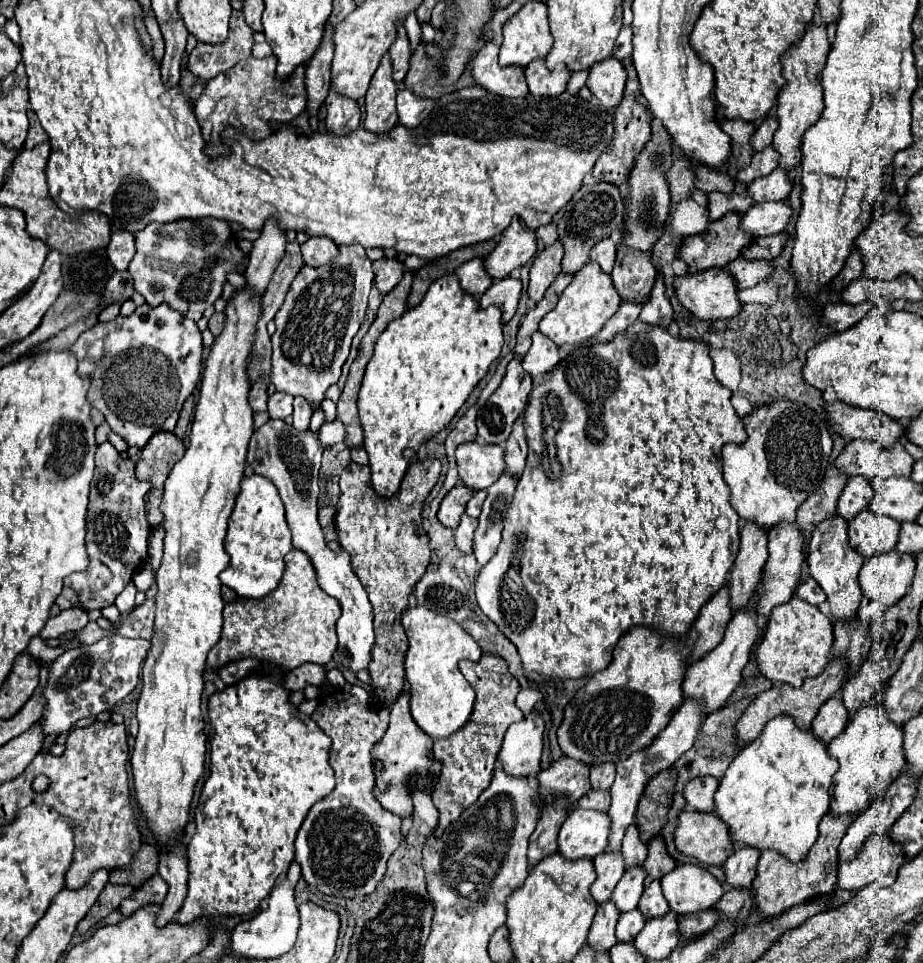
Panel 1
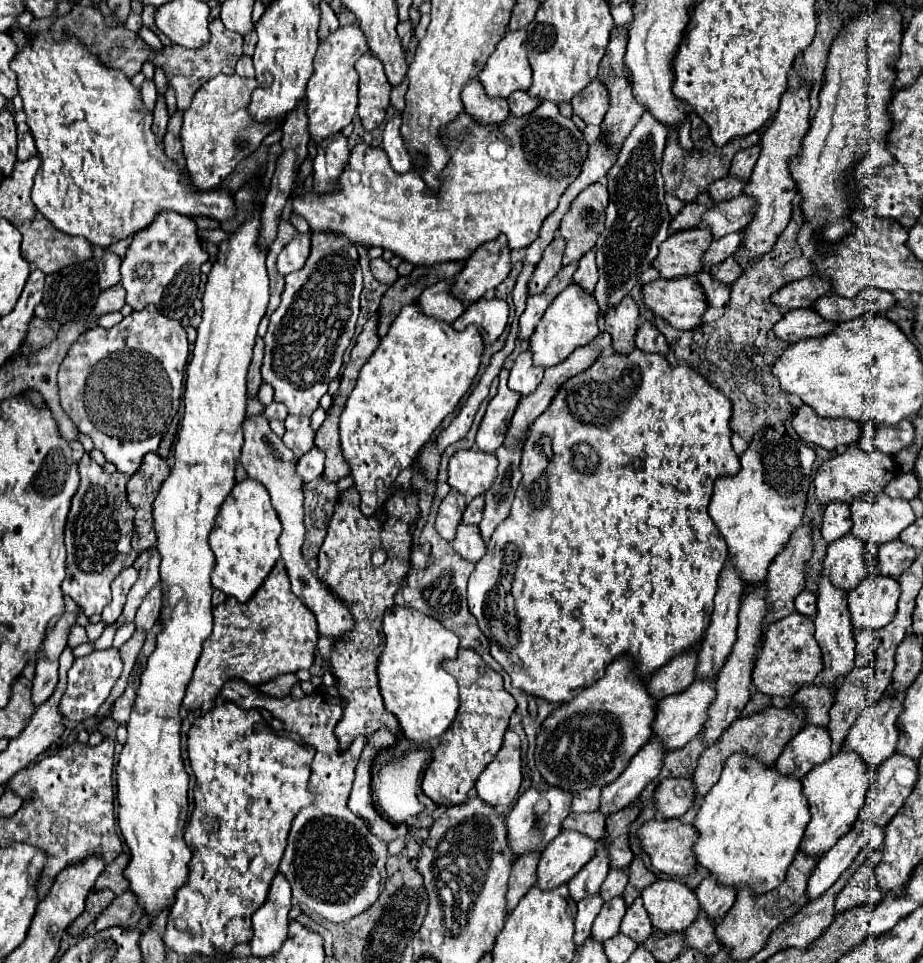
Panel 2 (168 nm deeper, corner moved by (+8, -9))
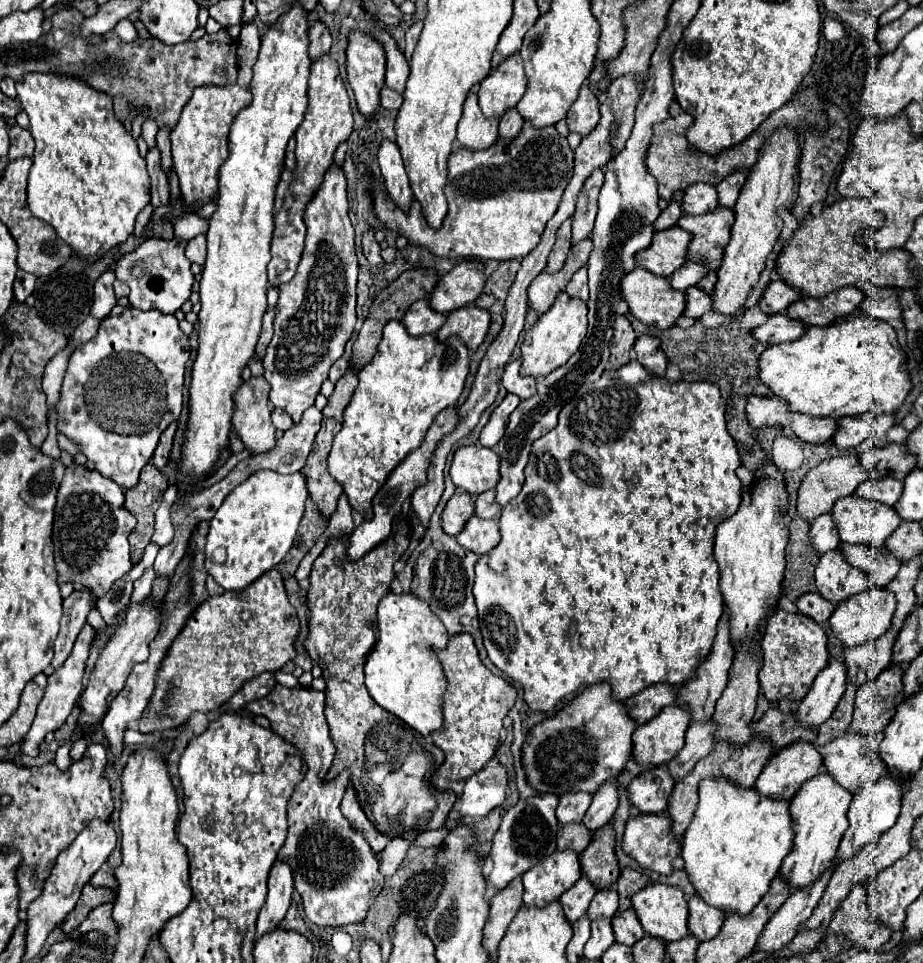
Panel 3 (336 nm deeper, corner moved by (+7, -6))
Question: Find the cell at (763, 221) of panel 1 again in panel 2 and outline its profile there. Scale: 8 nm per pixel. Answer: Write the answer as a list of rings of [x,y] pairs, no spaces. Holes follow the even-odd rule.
[[[739,230],[735,234],[727,234],[719,240],[713,240],[707,254],[703,256],[705,270],[711,270],[711,266],[715,266],[715,264],[723,262],[725,258],[733,256],[735,250],[739,250],[739,246],[743,246],[743,238],[745,238],[745,234],[743,234],[743,230]]]

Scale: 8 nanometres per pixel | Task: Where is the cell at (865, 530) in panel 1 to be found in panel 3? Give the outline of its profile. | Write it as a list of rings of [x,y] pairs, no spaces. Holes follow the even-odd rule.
[[[840,549],[830,551],[820,557],[814,573],[818,593],[834,603],[840,603],[856,593],[864,585],[864,575],[846,563]]]

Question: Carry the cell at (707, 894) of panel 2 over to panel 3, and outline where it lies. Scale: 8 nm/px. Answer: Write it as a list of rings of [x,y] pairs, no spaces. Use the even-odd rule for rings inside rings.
[[[694,895],[688,901],[688,909],[690,909],[690,917],[688,917],[690,935],[694,935],[700,943],[718,935],[724,923],[724,913],[720,909],[706,905],[698,895]]]

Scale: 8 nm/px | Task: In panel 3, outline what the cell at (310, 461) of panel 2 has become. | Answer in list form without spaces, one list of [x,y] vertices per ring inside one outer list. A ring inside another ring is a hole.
[[[256,471],[252,473],[244,483],[240,483],[230,495],[224,499],[222,507],[216,511],[214,519],[210,521],[208,541],[206,541],[206,571],[214,577],[218,585],[222,585],[226,591],[242,591],[250,583],[254,583],[260,575],[274,569],[290,551],[298,523],[304,515],[304,501],[308,497],[304,475],[302,473],[290,473],[280,475],[274,471]]]

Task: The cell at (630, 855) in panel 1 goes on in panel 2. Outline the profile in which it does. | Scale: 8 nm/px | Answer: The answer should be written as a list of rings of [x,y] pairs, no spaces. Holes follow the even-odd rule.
[[[609,870],[607,880],[601,886],[603,900],[611,900],[613,896],[623,894],[625,886],[627,886],[627,872],[625,870]]]

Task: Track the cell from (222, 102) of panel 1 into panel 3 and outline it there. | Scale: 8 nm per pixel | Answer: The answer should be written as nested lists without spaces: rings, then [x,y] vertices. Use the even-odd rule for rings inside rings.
[[[238,85],[228,87],[196,87],[192,99],[184,107],[174,131],[170,133],[172,141],[172,169],[180,181],[180,195],[184,207],[190,211],[196,203],[210,203],[216,195],[218,171],[224,159],[228,157],[228,131],[234,117],[250,105],[250,91]]]

